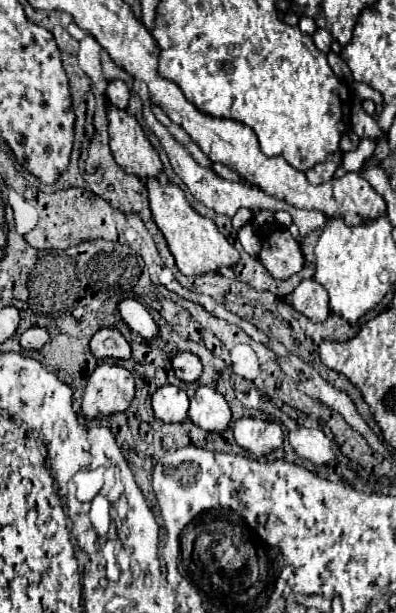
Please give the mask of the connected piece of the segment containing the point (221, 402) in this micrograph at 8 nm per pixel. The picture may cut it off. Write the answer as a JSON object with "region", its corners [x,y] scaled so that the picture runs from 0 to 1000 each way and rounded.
{"region":[[[508,630],[482,649],[477,682],[523,705],[563,705],[583,688],[583,666],[563,643],[528,630]]]}

